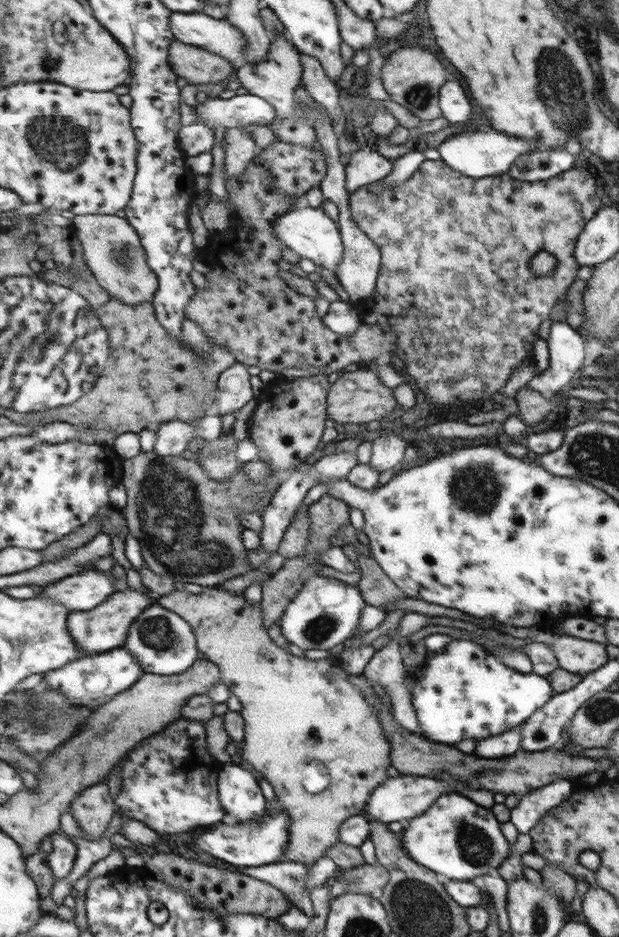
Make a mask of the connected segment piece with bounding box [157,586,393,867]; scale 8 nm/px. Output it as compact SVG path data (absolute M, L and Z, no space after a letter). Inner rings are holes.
M215 586L215 587L202 587L202 591L197 594L191 594L191 592L187 592L187 590L175 590L173 593L168 595L163 595L157 599L157 604L163 605L165 608L168 608L171 611L175 611L176 613L179 613L179 616L182 616L185 620L189 621L189 624L191 624L191 628L193 628L193 632L195 632L195 636L197 636L197 646L199 648L199 651L205 655L205 658L208 659L211 662L215 662L217 666L219 666L221 670L221 676L222 676L222 682L228 687L231 694L236 695L239 698L239 701L243 704L243 711L241 711L241 715L244 716L244 719L246 720L246 740L243 747L243 752L241 753L239 758L243 758L247 761L248 764L251 764L253 768L255 768L259 773L261 773L262 777L271 785L273 786L275 796L283 803L283 806L289 811L290 819L291 819L291 827L290 827L290 833L291 833L291 840L290 840L290 847L286 850L286 858L287 861L293 861L298 863L306 864L307 866L314 865L319 859L324 857L329 847L333 847L334 844L337 844L340 841L340 831L342 830L342 824L346 822L347 819L350 819L352 816L355 815L361 815L363 810L366 808L366 805L369 802L370 796L374 794L374 790L385 783L387 783L391 777L389 777L389 772L387 772L387 768L389 766L393 766L393 761L391 760L391 751L392 746L390 745L390 742L388 741L387 735L384 732L384 728L382 727L382 721L379 720L379 717L377 714L377 709L367 701L367 697L363 695L363 691L359 691L359 688L355 686L354 684L351 684L351 681L349 680L349 674L345 672L341 667L333 666L331 662L328 659L323 660L308 660L307 658L299 658L299 656L293 656L293 654L290 654L287 650L283 649L282 647L277 646L273 640L270 640L271 636L267 634L267 628L264 626L264 612L262 609L261 603L259 605L251 605L249 604L249 600L245 598L244 593L234 593L231 591L228 591L225 587L221 586ZM307 766L313 766L313 776L317 774L317 780L319 780L319 774L323 774L323 770L325 770L325 778L329 776L329 784L323 788L323 790L317 790L317 792L311 792L311 790L307 790L305 786L303 786L302 778L304 777L303 771L307 770Z

